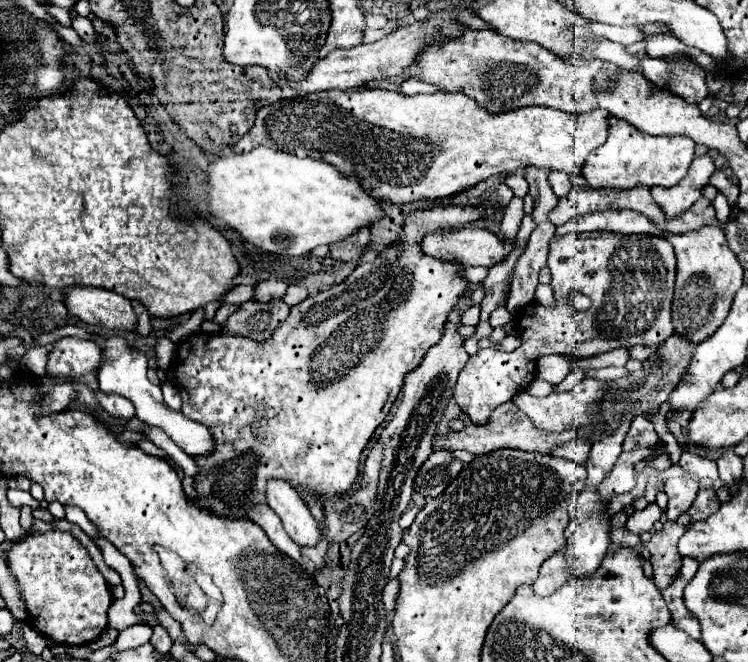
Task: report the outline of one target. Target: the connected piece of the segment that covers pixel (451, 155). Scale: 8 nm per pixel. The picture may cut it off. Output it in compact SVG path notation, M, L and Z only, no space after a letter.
M356 89L356 91L322 91L322 93L310 93L304 99L292 99L292 101L276 101L272 105L266 105L258 111L256 115L256 123L254 127L236 143L232 145L234 153L246 153L252 151L258 145L270 147L274 145L274 149L278 151L288 151L292 155L302 155L302 157L312 157L312 159L322 159L326 163L332 163L338 171L344 171L346 175L360 175L364 187L368 187L368 193L372 193L372 197L376 199L384 199L390 203L408 203L408 201L416 201L416 199L442 199L442 197L450 197L456 195L464 189L474 187L480 181L486 181L494 175L506 175L506 173L514 173L518 169L524 167L538 167L538 169L546 169L546 171L564 171L568 175L574 173L582 173L582 167L586 163L586 157L590 155L590 151L594 151L596 147L606 143L608 137L608 117L610 113L604 109L592 109L588 113L564 113L558 109L550 109L550 107L540 107L540 105L530 105L530 107L520 107L520 109L512 109L506 113L488 113L488 109L480 107L474 99L470 99L468 95L464 95L462 91L458 93L448 93L448 91L436 91L432 95L404 95L400 91L384 91L384 89Z

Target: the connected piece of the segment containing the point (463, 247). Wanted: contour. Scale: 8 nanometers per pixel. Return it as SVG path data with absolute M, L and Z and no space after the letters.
M466 227L460 231L434 233L424 237L422 251L440 257L456 259L462 265L492 267L502 263L516 249L516 241L504 241L496 233L478 227Z

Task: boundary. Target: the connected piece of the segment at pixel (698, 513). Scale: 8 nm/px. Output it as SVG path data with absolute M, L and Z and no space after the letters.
M700 489L696 499L694 499L694 505L688 509L688 515L692 521L702 521L706 519L708 515L716 513L720 509L720 499L716 497L716 489Z

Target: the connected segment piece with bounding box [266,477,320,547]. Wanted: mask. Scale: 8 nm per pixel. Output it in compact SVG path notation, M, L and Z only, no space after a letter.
M274 477L268 479L266 503L280 517L290 539L296 541L300 547L314 547L320 543L316 521L290 481Z

